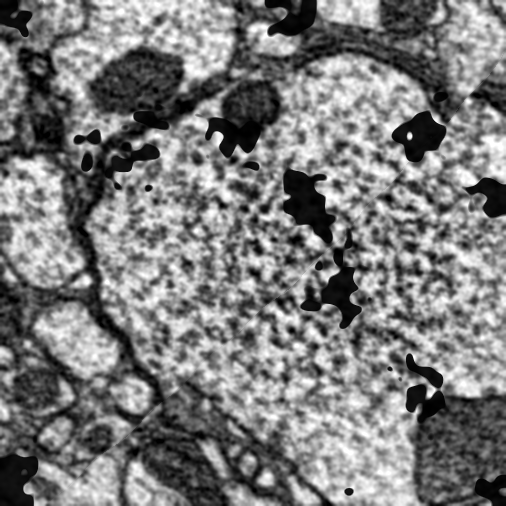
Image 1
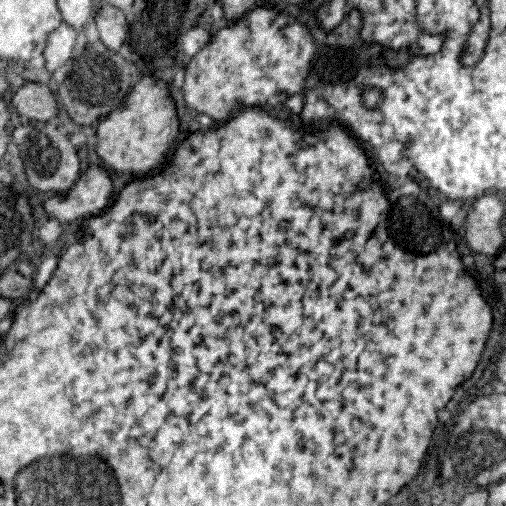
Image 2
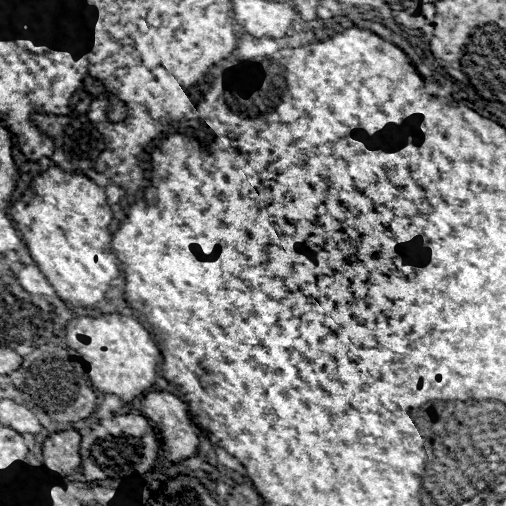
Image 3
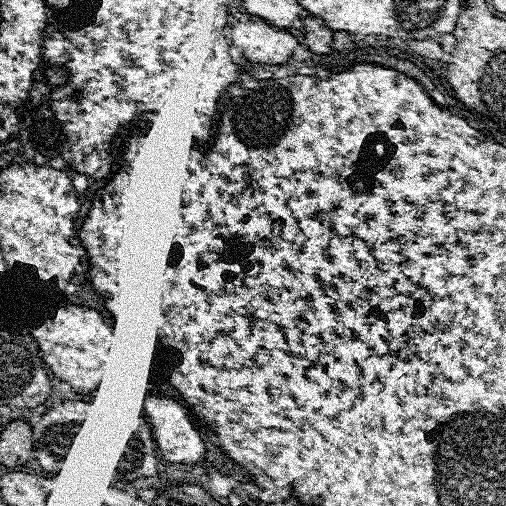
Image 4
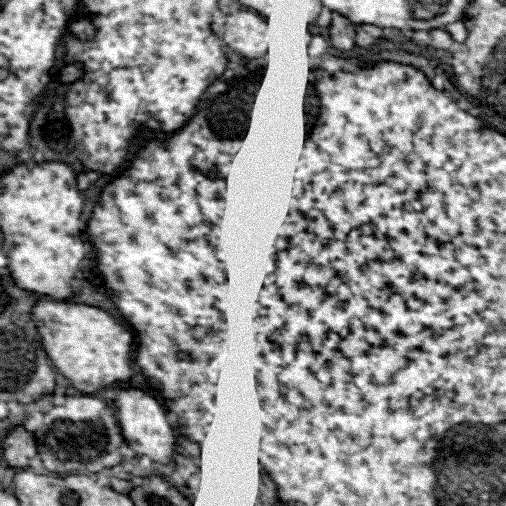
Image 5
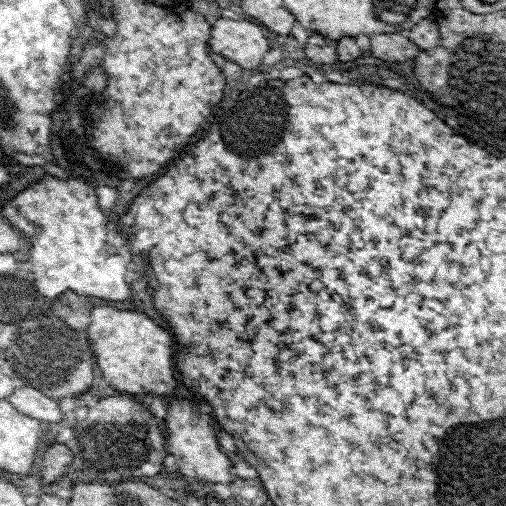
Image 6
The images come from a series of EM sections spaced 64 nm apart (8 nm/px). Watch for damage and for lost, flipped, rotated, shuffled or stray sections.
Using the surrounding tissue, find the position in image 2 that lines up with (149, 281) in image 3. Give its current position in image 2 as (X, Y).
(213, 157)

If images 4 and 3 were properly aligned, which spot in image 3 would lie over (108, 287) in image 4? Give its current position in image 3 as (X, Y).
(149, 301)

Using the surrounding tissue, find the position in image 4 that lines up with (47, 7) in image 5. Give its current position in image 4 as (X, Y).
(29, 10)

